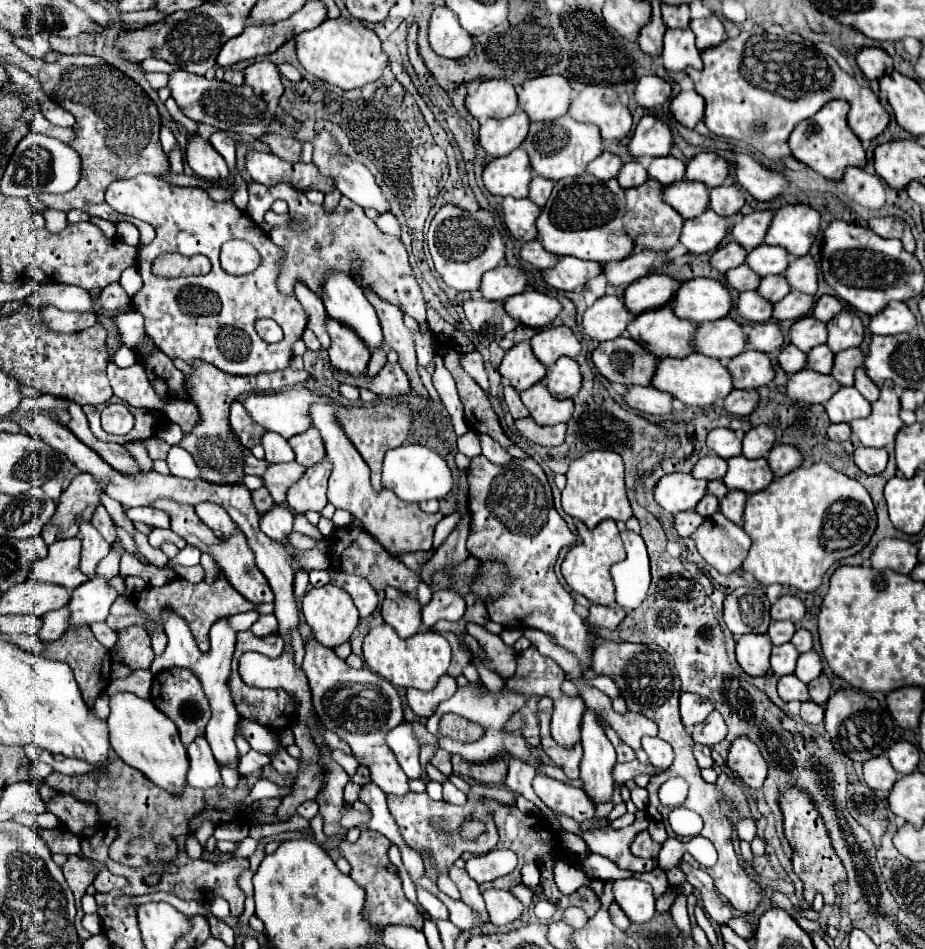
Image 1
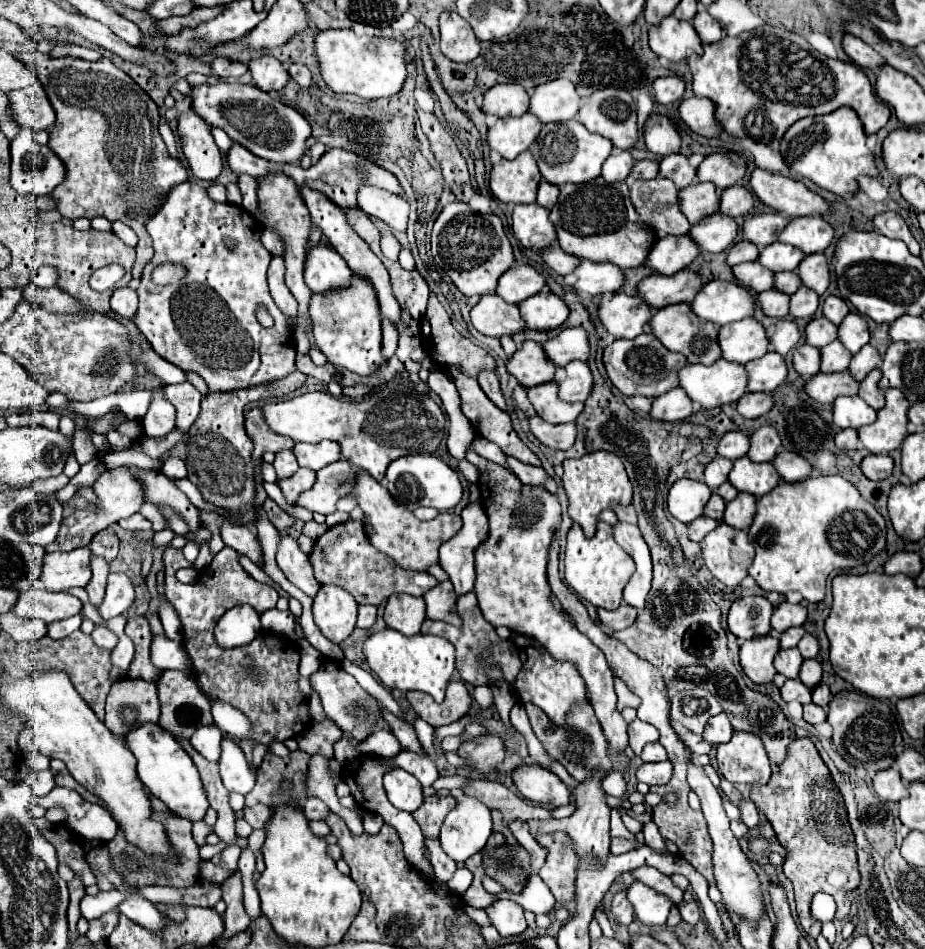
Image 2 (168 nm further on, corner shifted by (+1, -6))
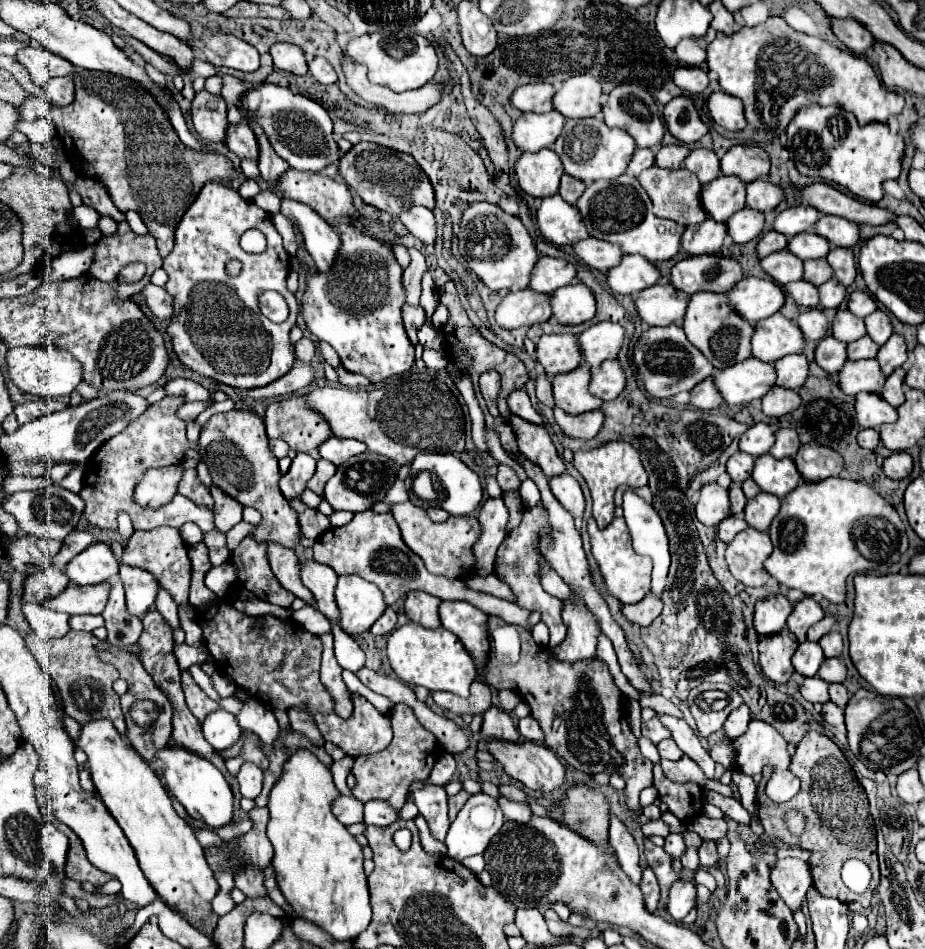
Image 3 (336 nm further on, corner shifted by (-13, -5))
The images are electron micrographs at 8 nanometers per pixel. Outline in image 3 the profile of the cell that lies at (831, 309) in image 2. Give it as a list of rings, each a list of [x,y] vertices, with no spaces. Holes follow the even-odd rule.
[[[852,292],[848,298],[848,310],[858,316],[858,318],[866,318],[868,314],[872,314],[876,310],[876,302],[874,298],[870,298],[866,292]]]

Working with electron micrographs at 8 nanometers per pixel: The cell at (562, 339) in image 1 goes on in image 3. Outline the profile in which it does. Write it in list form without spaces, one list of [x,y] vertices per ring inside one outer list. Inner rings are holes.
[[[598,322],[578,334],[578,348],[590,368],[616,358],[624,340],[624,328],[614,322]]]

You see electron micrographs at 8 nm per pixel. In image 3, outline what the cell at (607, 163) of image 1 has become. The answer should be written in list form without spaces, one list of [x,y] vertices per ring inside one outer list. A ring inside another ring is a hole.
[[[638,148],[638,150],[634,152],[630,164],[628,164],[628,172],[630,172],[632,176],[638,176],[642,170],[646,170],[646,168],[650,168],[650,166],[654,166],[654,154],[652,154],[652,150],[640,150],[640,148]]]

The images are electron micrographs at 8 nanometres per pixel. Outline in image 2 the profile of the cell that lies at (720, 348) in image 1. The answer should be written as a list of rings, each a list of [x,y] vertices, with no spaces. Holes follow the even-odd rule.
[[[754,317],[720,327],[718,339],[722,345],[722,357],[726,361],[734,361],[742,365],[766,355],[770,345],[764,325]]]

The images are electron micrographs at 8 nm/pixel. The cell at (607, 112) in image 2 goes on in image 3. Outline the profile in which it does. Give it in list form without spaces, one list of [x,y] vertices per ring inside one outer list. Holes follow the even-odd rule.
[[[622,84],[622,86],[614,88],[608,94],[606,104],[602,106],[602,116],[608,126],[616,126],[616,128],[622,128],[624,132],[628,132],[636,140],[638,148],[652,148],[662,142],[664,126],[658,118],[656,102],[644,88],[640,88],[636,84]]]

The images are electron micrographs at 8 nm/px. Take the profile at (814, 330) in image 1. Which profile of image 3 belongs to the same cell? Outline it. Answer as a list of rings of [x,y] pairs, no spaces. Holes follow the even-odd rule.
[[[838,310],[832,322],[832,336],[840,342],[854,342],[858,338],[862,338],[866,334],[864,328],[864,320],[856,318],[852,312],[848,310]]]

